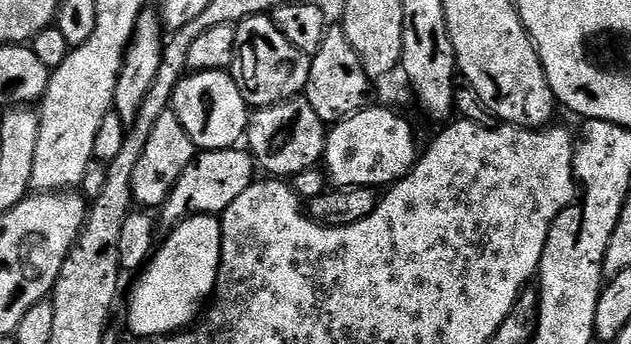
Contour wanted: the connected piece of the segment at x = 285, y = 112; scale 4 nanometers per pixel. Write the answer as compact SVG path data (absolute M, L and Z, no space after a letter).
M304 99L284 101L266 109L258 109L249 118L247 130L248 152L252 153L254 162L266 169L268 176L273 179L291 179L299 171L307 171L322 164L325 156L325 139L327 136L327 122L315 115L315 107Z

